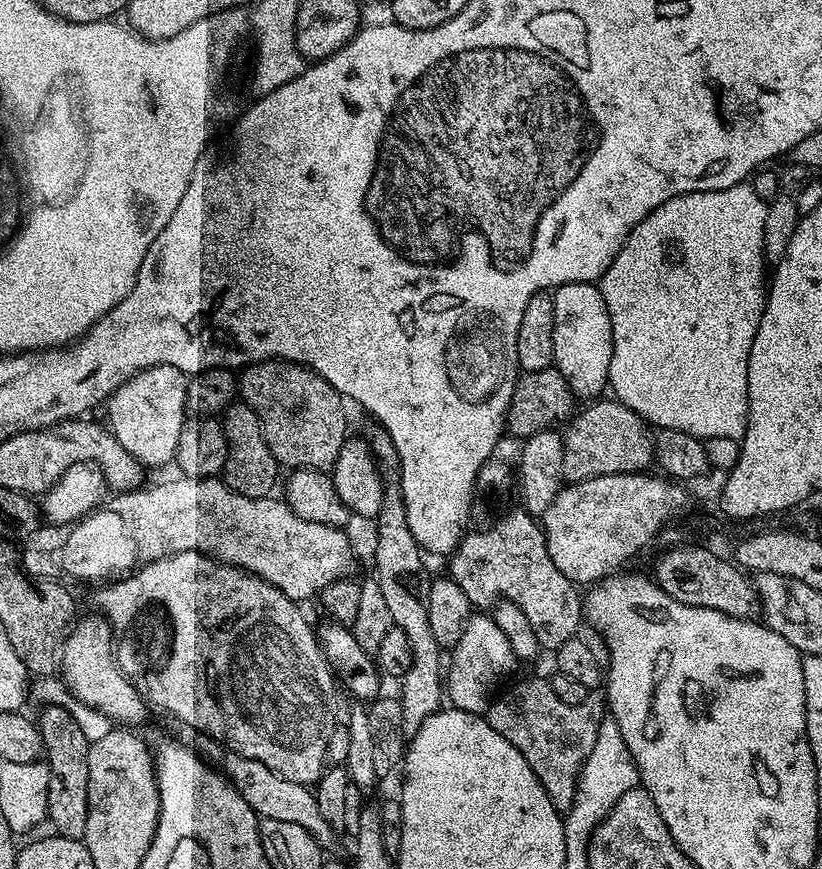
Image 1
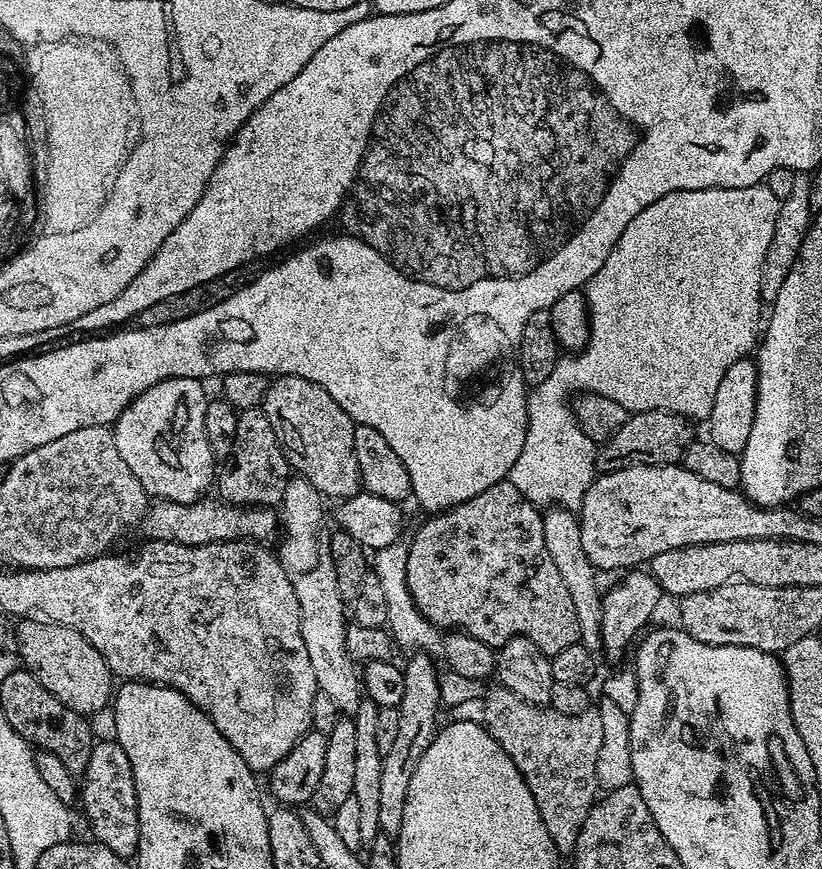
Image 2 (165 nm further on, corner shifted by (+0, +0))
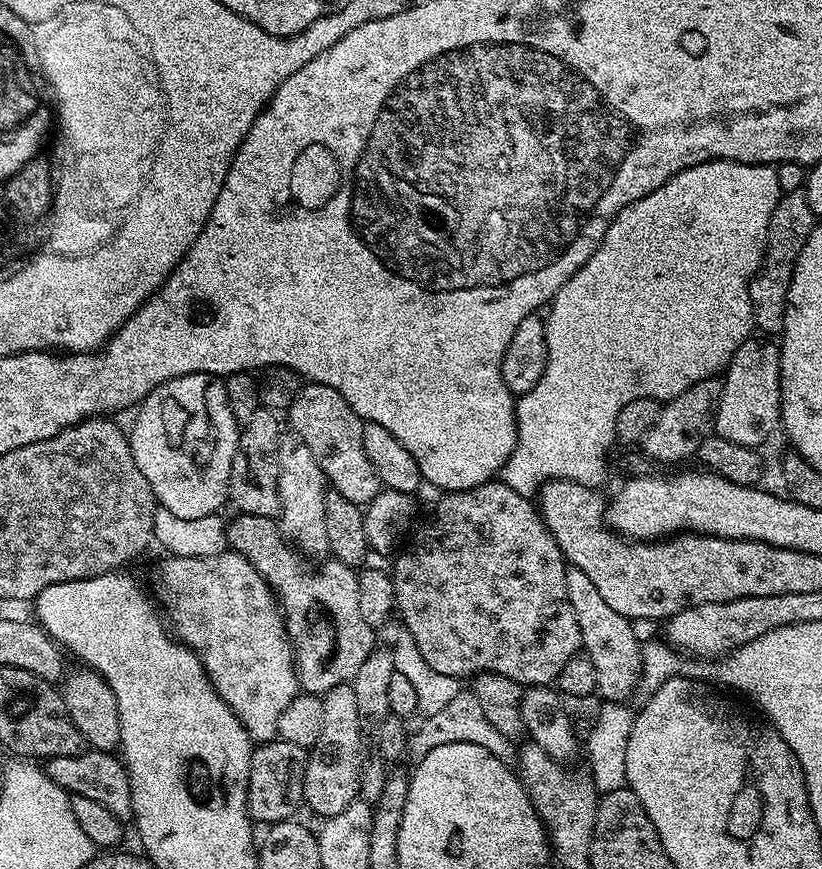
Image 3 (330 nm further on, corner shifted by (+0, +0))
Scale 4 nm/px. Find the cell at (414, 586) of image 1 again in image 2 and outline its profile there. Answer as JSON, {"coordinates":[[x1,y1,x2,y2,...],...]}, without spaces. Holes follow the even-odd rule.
{"coordinates":[[412,654,407,658,408,664,403,665,404,681,406,686,402,689,402,702,400,703,400,717,398,718,398,734,394,741,394,746,384,756,382,762,382,778,380,779,380,801,378,802,378,822,380,832,385,836,393,838,399,836,402,826,402,814,406,810,406,794,410,790,410,778,414,778,414,770,418,770,418,762,422,754,430,746,430,742,435,738,438,731,436,715,440,712,440,676,436,673,436,668,432,665,433,657,427,654]]}

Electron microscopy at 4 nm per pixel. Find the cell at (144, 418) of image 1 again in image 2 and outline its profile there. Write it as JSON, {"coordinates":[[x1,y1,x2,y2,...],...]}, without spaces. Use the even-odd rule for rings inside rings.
{"coordinates":[[174,378,158,382,158,386,150,386,136,400,126,406,126,410,112,428,114,442,118,446,118,454,122,454,126,466,134,473,134,478,142,482,149,497,178,500,185,504,193,504,205,495,208,487,213,487,218,476,218,460,210,450,210,442,206,442,206,406,209,393,204,393,205,385,194,378]]}

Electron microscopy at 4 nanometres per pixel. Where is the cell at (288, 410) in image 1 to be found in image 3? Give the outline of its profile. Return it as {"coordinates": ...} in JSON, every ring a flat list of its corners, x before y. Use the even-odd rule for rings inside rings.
{"coordinates":[[305,383,298,398,294,398,294,402,286,409,286,424,292,427,289,429,297,438,310,446,310,454,318,458,318,466,322,466,322,474,331,491,342,494,346,502,367,506,382,491,381,482,362,446,365,421,353,410,350,402,338,394,338,390,321,384]]}

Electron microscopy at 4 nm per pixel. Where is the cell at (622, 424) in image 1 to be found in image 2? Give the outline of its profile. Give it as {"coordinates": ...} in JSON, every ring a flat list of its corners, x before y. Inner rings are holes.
{"coordinates":[[650,410,634,412,621,428,599,449,600,470,613,472,635,464,680,464,684,459,684,451,694,439,693,421,676,412]]}

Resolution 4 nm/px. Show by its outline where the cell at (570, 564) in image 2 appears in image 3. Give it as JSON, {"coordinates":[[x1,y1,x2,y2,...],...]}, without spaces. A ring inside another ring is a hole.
{"coordinates":[[566,567,566,594,570,598,570,606,574,606,574,618,578,618,578,630,583,655,594,662,594,670,598,670,598,686,596,692,605,701,624,702,628,695,635,693,640,685,640,673,643,666,641,656,642,640,636,637,633,621,627,620,618,610,613,610,602,599,602,594,590,582,582,570]]}

